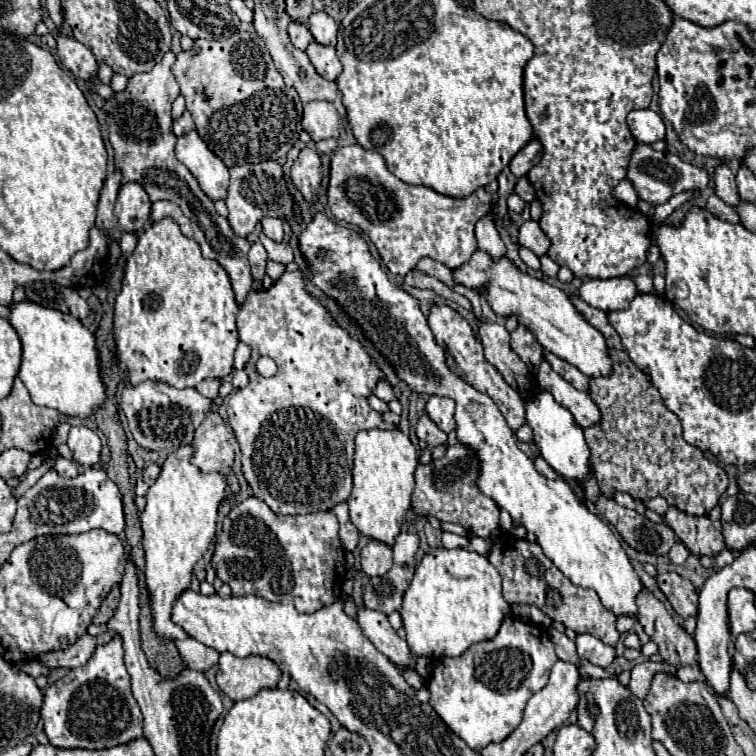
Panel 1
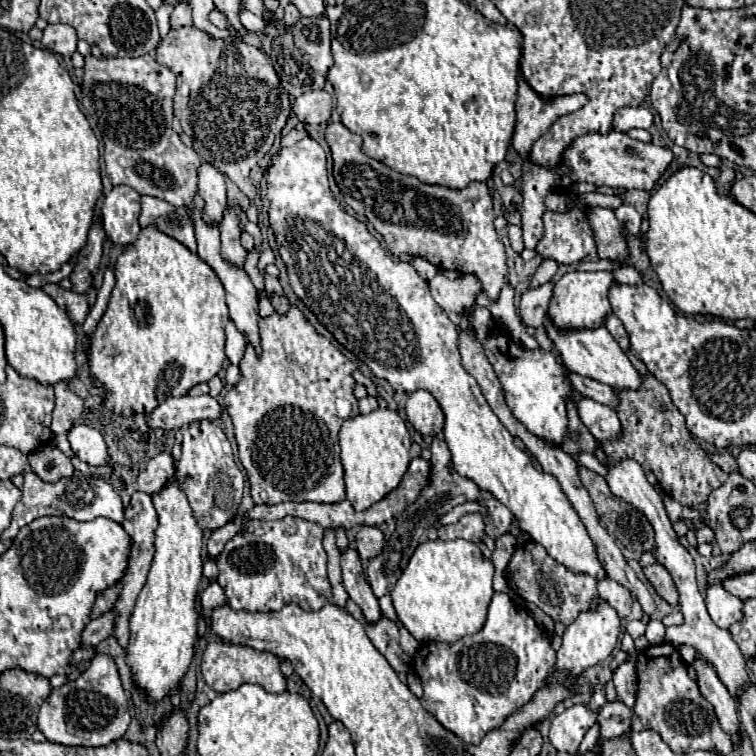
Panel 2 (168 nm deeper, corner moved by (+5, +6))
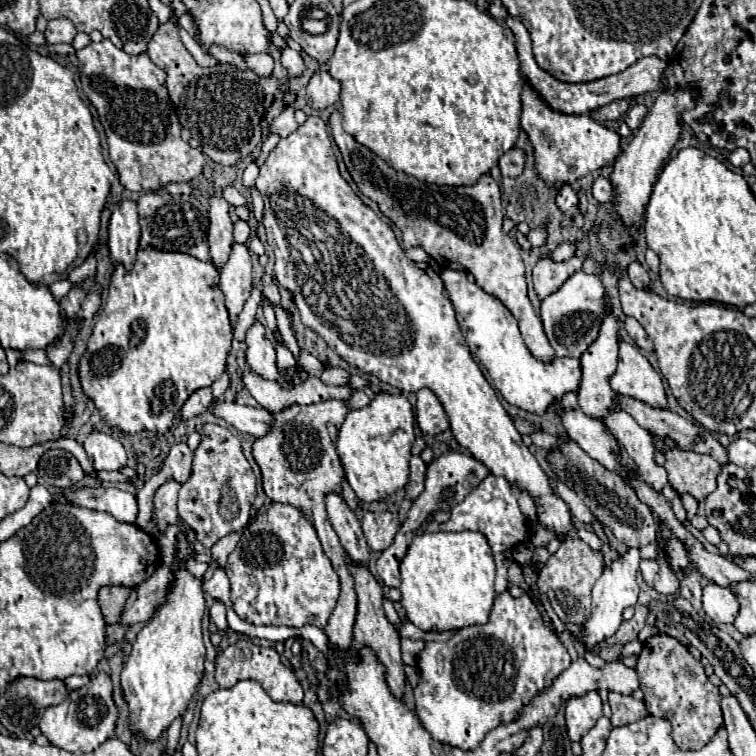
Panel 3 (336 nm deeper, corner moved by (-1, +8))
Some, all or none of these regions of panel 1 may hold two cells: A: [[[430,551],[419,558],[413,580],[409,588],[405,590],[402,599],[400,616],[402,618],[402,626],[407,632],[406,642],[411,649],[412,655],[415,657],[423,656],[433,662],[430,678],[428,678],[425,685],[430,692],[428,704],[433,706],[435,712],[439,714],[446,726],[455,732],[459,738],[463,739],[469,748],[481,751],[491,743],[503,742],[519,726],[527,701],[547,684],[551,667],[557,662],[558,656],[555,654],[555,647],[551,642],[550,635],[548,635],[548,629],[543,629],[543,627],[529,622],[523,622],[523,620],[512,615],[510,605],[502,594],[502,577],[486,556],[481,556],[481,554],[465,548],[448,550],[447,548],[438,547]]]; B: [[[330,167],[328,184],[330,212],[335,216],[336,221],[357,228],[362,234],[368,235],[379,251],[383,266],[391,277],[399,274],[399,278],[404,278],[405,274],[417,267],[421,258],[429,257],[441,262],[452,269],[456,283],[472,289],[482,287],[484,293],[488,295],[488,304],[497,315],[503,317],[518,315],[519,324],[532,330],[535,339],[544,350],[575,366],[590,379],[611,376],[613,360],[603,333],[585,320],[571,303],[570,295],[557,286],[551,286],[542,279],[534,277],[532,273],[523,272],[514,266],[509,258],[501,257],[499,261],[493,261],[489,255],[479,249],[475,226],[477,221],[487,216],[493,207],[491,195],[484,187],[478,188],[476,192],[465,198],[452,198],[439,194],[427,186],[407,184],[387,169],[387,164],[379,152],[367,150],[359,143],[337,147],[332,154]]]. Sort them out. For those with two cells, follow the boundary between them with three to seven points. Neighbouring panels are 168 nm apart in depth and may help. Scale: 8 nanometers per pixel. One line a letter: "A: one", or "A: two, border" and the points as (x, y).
A: two, border (511, 615), (502, 620), (490, 639), (473, 643), (459, 655), (438, 657), (433, 662)
B: two, border (478, 247), (466, 263), (452, 269)

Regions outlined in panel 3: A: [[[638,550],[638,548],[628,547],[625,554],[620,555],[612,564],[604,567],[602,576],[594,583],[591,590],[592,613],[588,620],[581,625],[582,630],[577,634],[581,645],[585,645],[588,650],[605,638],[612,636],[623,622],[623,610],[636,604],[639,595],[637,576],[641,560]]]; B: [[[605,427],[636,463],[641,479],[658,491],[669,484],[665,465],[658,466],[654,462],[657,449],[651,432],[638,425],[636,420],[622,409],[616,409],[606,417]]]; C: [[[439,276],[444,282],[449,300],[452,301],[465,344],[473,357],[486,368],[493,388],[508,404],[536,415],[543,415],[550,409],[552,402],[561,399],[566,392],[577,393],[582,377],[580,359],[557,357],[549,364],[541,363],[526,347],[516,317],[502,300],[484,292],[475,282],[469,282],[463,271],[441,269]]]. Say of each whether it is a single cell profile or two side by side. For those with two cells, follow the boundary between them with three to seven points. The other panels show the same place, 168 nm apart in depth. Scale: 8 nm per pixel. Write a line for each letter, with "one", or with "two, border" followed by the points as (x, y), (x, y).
A: one
B: one
C: one

